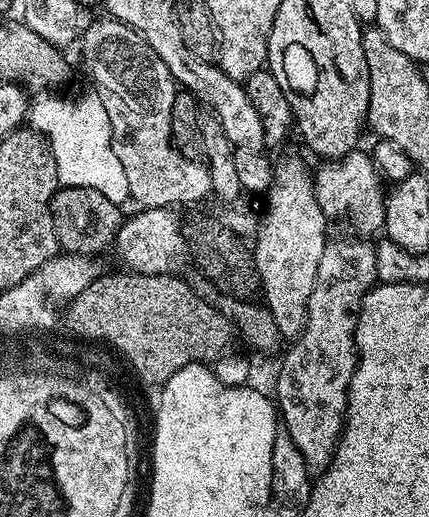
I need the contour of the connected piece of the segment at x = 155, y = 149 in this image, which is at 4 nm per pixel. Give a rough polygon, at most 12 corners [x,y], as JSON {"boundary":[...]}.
{"boundary":[[85,25],[82,60],[139,209],[211,195],[170,138],[176,82],[137,30]]}

